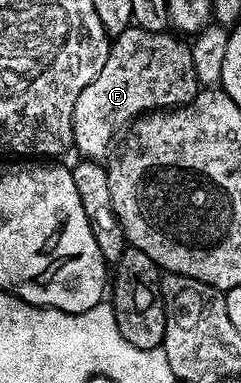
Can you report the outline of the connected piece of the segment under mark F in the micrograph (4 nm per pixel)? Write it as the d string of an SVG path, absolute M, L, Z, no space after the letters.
M132 24L113 38L105 68L77 96L71 117L74 149L79 149L87 160L106 159L116 145L118 130L126 131L142 115L192 102L200 89L197 72L193 72L191 47L186 41L174 38L171 32L142 30Z

